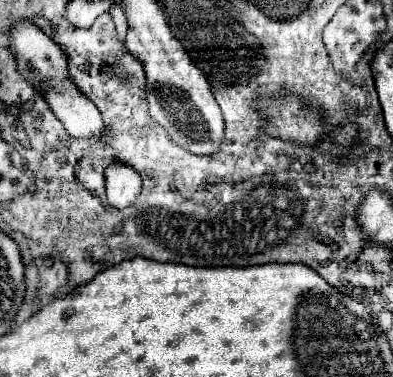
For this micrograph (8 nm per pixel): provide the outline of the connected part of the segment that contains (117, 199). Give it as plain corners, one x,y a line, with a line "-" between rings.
113,161
107,165
105,173
105,187
107,187
107,201
115,209
125,209
137,201
141,195
143,183
141,183
141,173
133,169
127,163

